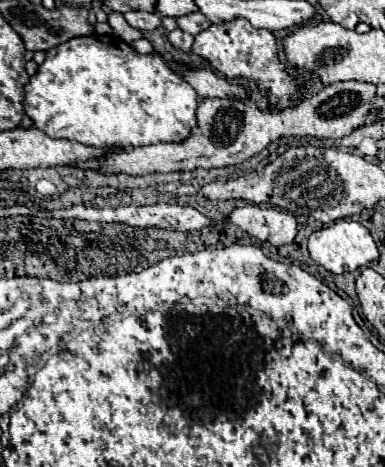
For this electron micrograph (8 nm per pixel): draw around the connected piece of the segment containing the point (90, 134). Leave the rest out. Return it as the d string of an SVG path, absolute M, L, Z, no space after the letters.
M115 35L73 37L45 53L45 61L23 87L23 111L53 139L69 139L101 149L129 149L155 143L181 143L197 127L197 93L157 55L141 55Z

